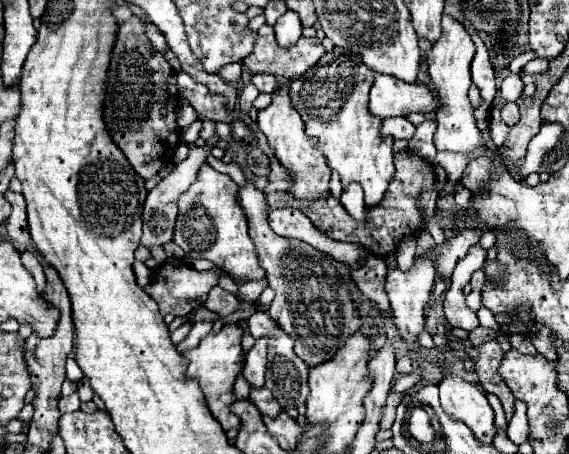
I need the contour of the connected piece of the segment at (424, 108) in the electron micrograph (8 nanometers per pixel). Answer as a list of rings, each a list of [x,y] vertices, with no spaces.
[[[374,74],[374,84],[370,88],[368,110],[372,116],[404,116],[408,112],[434,112],[438,108],[434,92],[428,86],[416,82],[400,82],[398,78],[386,74]]]

